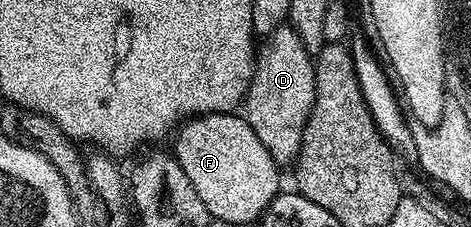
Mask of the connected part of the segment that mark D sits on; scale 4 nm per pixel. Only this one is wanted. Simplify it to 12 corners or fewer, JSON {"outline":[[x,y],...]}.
{"outline":[[291,25],[264,36],[243,118],[296,164],[315,59]]}

